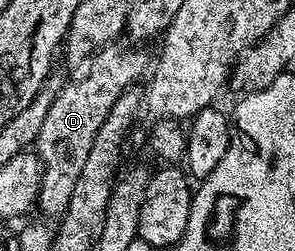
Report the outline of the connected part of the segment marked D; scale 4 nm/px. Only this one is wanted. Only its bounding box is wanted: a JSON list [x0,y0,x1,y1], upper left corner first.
[36,43,148,219]

